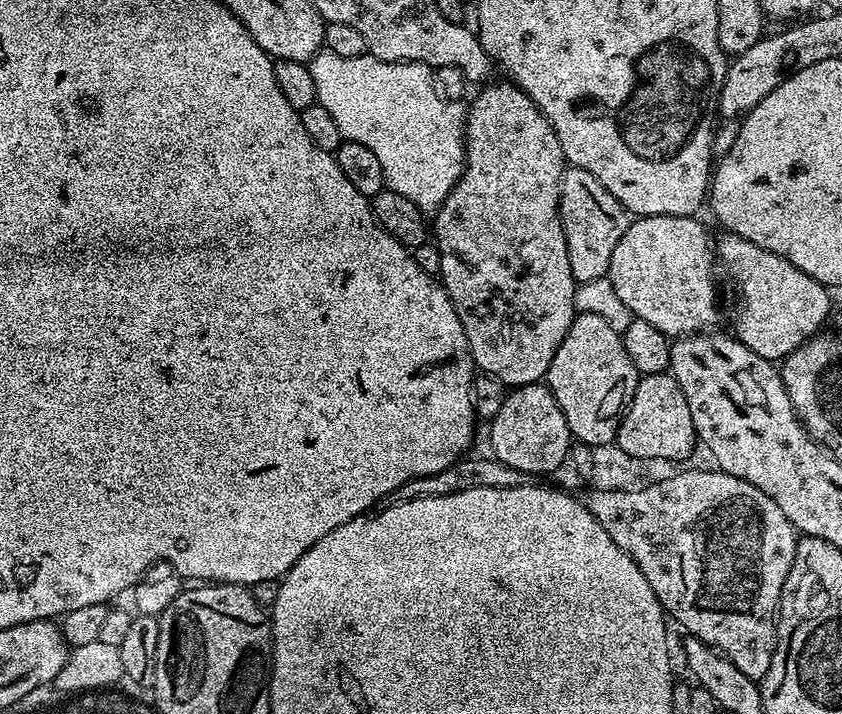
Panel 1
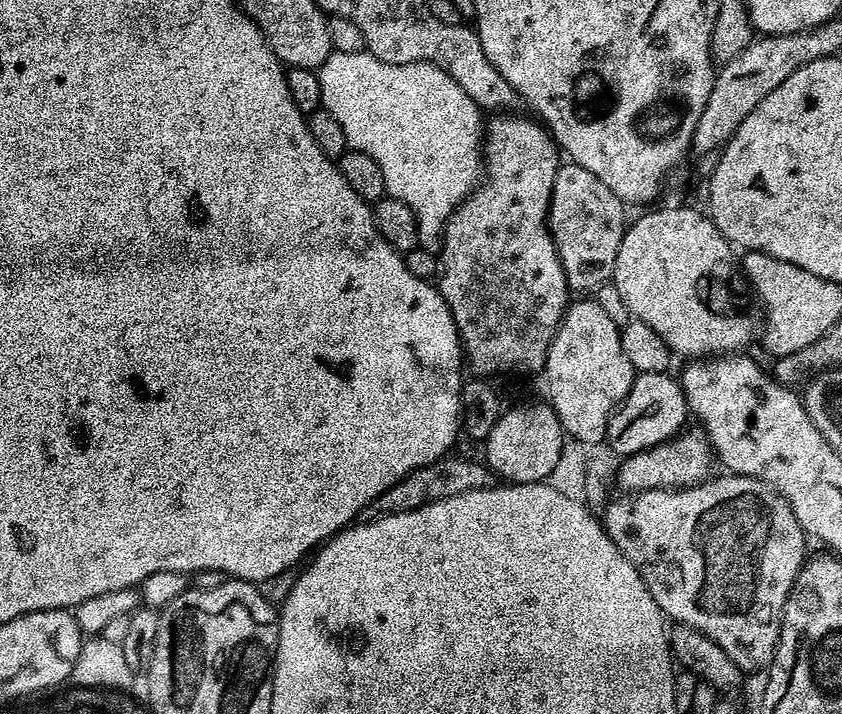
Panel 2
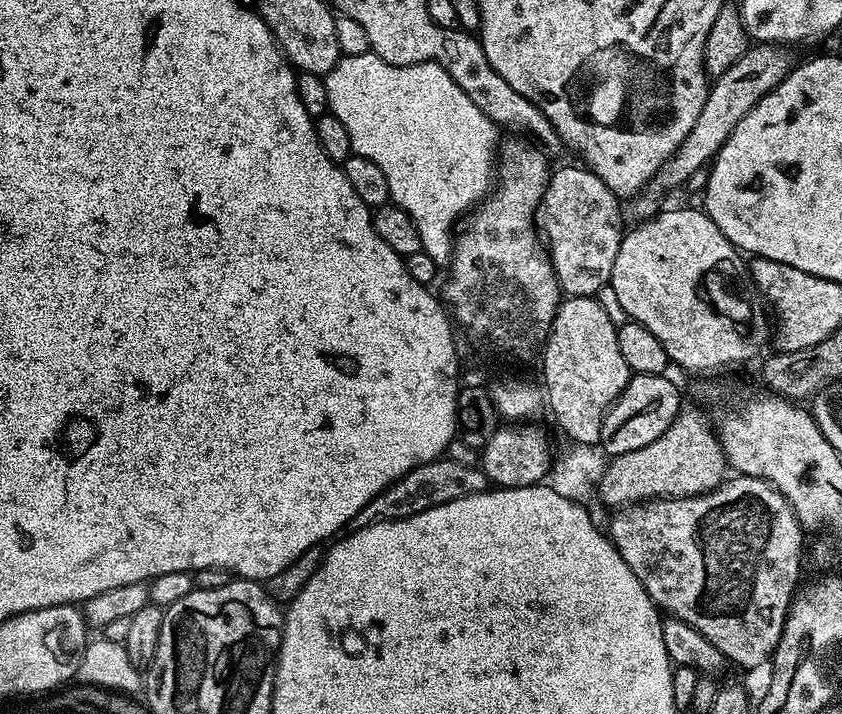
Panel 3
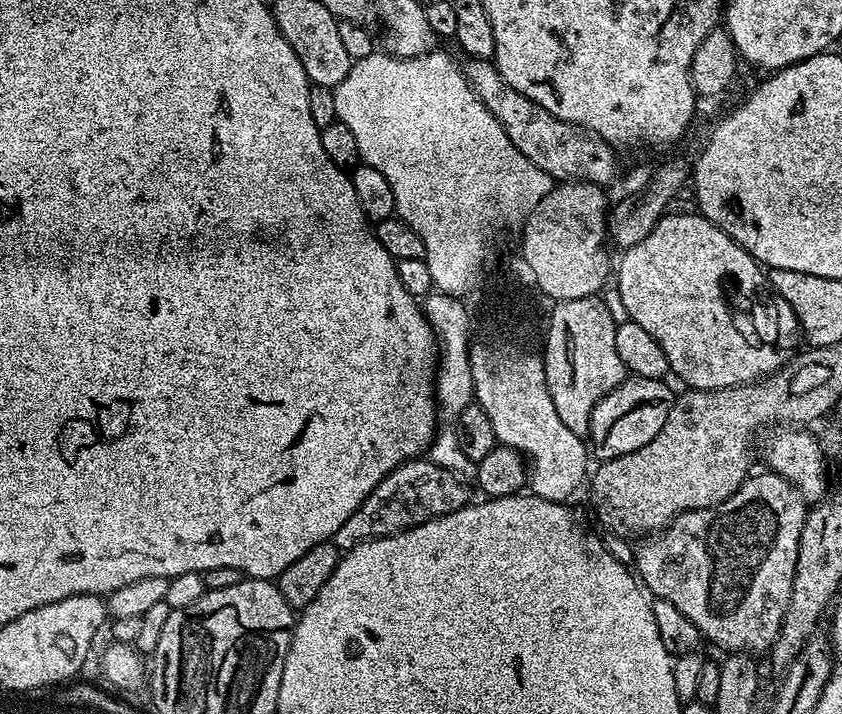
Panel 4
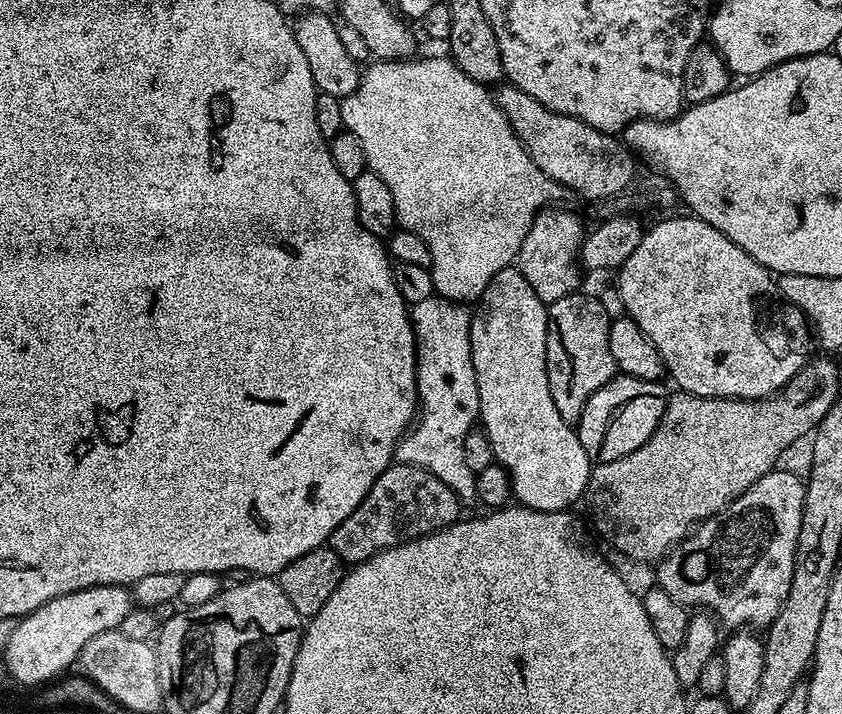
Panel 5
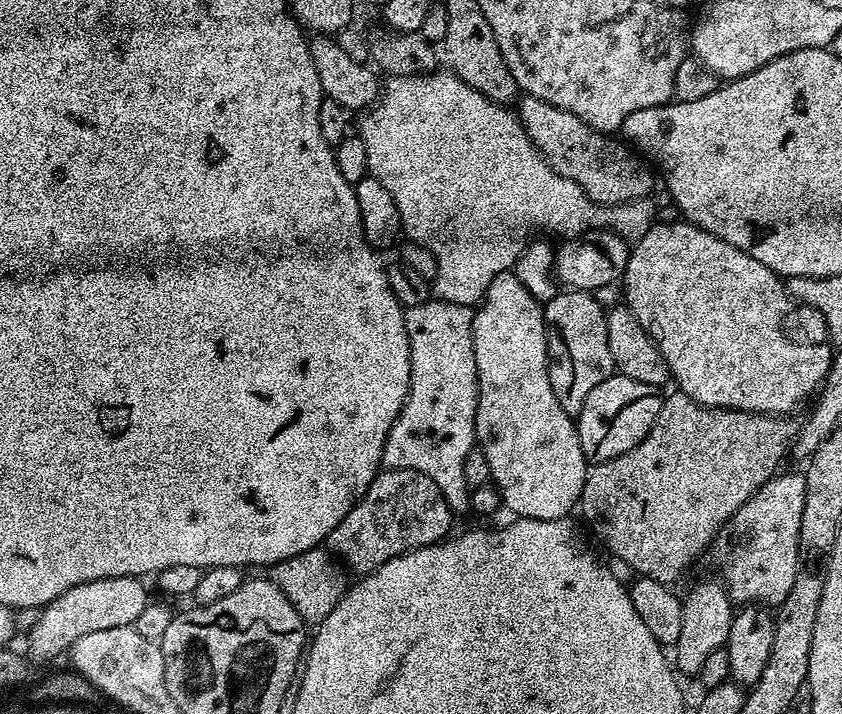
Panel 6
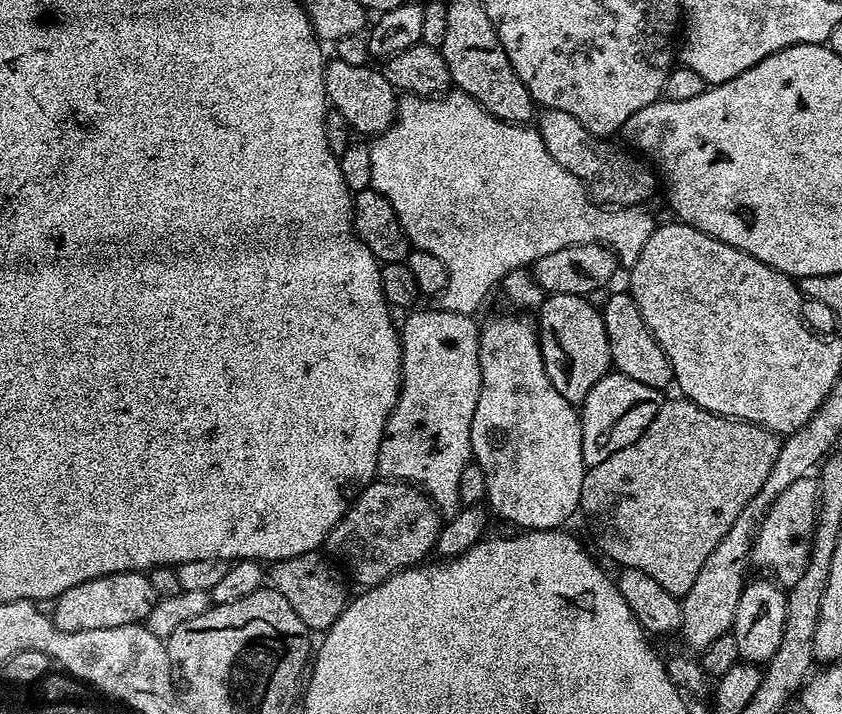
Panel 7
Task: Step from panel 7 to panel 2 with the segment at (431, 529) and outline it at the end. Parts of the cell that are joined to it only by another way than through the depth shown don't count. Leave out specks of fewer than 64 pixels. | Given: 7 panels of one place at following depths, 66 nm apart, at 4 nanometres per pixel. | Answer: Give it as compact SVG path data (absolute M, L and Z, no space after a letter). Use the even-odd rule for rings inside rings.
M449 454L442 460L435 460L430 466L422 466L418 470L406 474L406 478L402 478L394 486L390 486L390 490L386 490L381 496L374 498L374 502L370 502L370 506L363 508L359 519L361 521L377 520L383 516L433 504L439 500L454 498L458 494L490 488L497 483L498 478L492 473L492 469L488 467L487 463L481 462L479 459L477 459L478 461L467 460L464 456L456 455Z

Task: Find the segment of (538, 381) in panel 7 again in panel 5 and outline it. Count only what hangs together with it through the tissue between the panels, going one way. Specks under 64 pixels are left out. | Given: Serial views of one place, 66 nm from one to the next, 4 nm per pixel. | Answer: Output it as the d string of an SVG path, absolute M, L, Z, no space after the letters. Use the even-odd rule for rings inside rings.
M509 266L498 270L494 278L486 286L486 290L479 298L478 307L472 312L472 321L470 322L470 354L474 358L474 378L478 382L478 402L480 403L479 423L484 429L484 433L490 438L492 447L492 459L505 468L508 476L512 480L512 495L525 508L533 508L539 512L562 512L571 509L572 503L576 499L583 497L588 491L588 476L593 470L593 463L589 460L586 450L580 441L580 433L573 425L567 424L558 414L558 406L554 406L554 397L550 395L550 382L548 381L548 371L546 370L546 342L548 341L548 304L534 294L534 286L526 282L526 278L520 273L519 267Z

